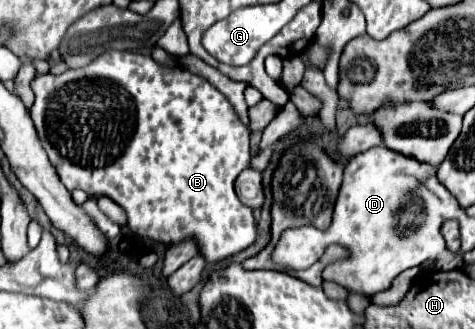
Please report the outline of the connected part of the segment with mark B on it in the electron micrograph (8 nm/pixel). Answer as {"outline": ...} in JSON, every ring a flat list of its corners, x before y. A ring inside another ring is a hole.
{"outline":[[110,50,102,56,98,56,94,62,90,62,86,68,68,70,68,72,58,74,58,76,56,74,38,74,32,80,32,90,36,94,34,106,30,108,32,122,36,126,42,148,46,150,46,154,48,154,52,166,56,168,58,176,62,174,62,184,68,190,82,188,88,196,108,196,108,198,112,198,118,206,122,206,126,210,130,230,138,236,160,240,164,244,178,242,180,238,186,238,186,236,196,236,200,252,206,256,206,262,210,262,210,264,218,264,218,262,246,250,248,246,252,246,256,242,256,222,254,222,254,216,252,216,252,208,244,206,234,192,236,176,242,170,246,170,250,166,250,160,252,160,250,144,248,144,250,132,238,120,230,102,206,78,184,70,180,64,164,66,164,64,158,64,152,56,144,56,144,54,136,54,136,52]]}

